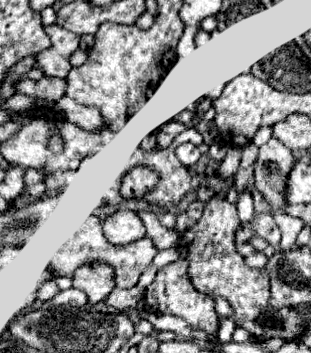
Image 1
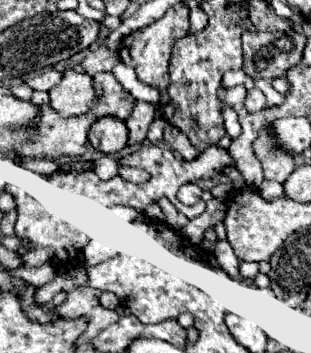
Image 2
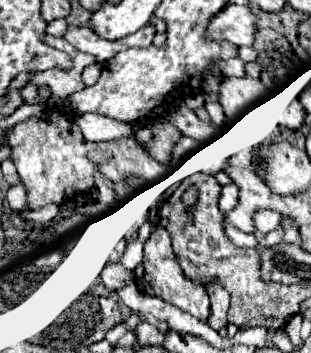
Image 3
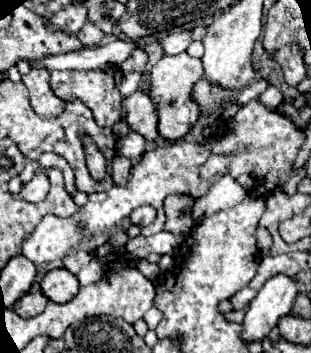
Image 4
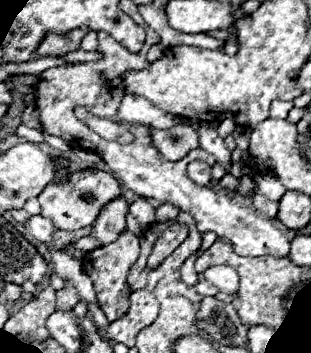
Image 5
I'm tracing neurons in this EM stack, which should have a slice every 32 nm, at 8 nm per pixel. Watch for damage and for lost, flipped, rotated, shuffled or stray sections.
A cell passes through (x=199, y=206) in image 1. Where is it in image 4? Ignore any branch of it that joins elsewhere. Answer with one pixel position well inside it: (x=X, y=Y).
(x=120, y=168)

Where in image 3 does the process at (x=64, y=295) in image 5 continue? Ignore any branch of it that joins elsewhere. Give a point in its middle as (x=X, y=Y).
(x=148, y=334)

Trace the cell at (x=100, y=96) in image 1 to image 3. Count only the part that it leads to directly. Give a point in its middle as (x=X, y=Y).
(x=138, y=82)

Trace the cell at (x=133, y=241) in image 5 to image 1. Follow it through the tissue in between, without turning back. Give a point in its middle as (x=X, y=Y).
(x=170, y=292)

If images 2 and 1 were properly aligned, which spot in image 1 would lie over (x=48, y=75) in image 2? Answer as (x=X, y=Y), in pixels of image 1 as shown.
(x=79, y=302)

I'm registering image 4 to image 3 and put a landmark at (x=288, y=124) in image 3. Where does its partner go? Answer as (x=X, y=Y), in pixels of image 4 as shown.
(x=52, y=274)

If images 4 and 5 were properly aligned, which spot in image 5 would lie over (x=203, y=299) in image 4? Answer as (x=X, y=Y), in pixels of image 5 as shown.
(x=237, y=74)

